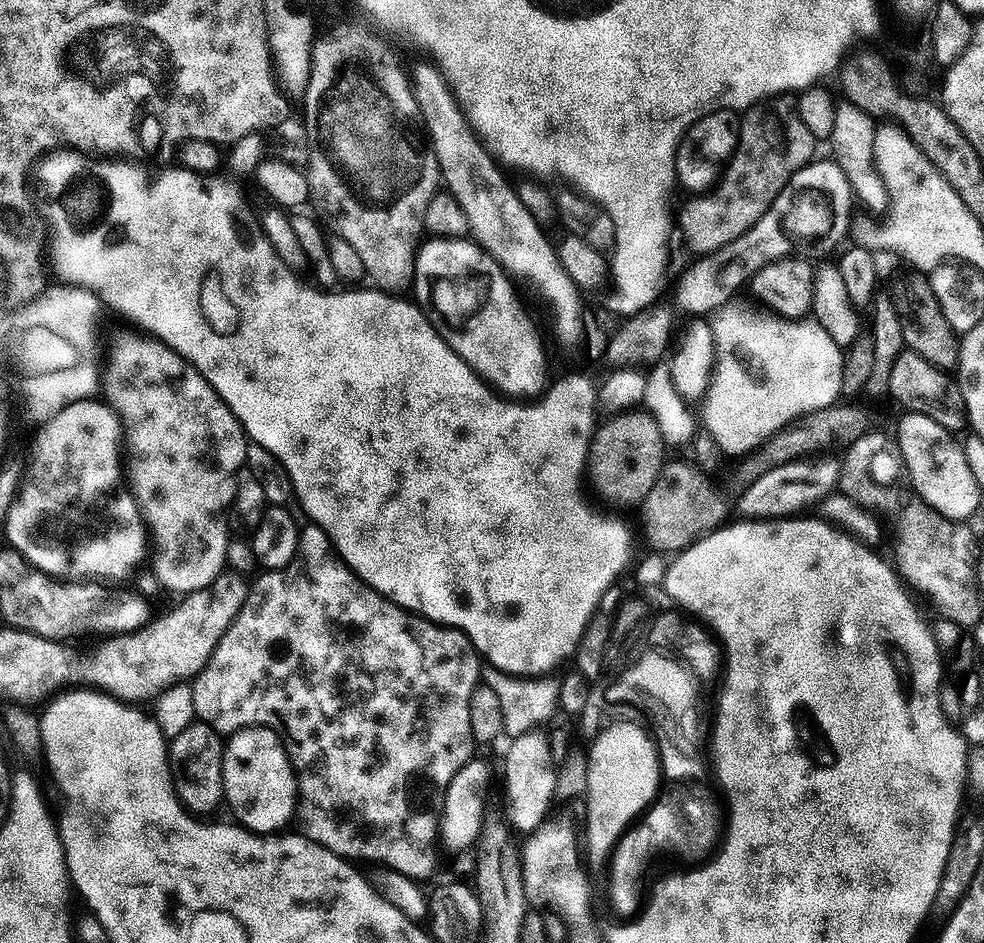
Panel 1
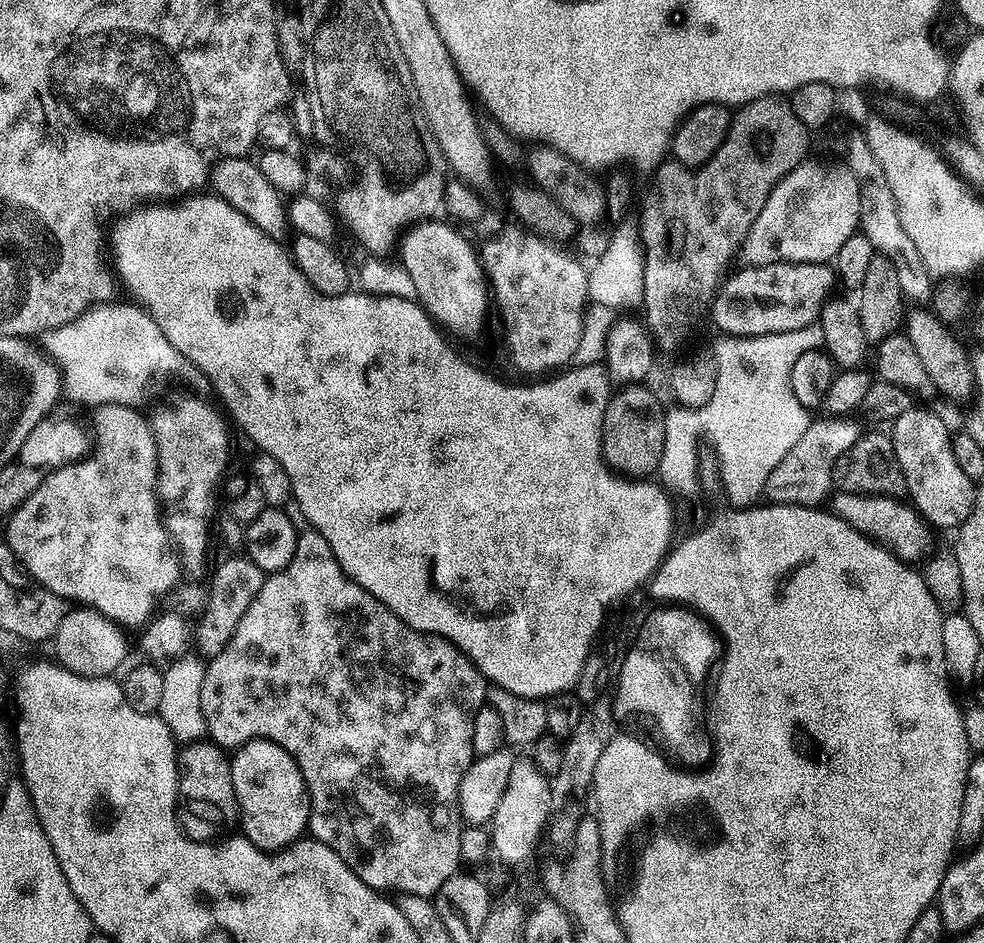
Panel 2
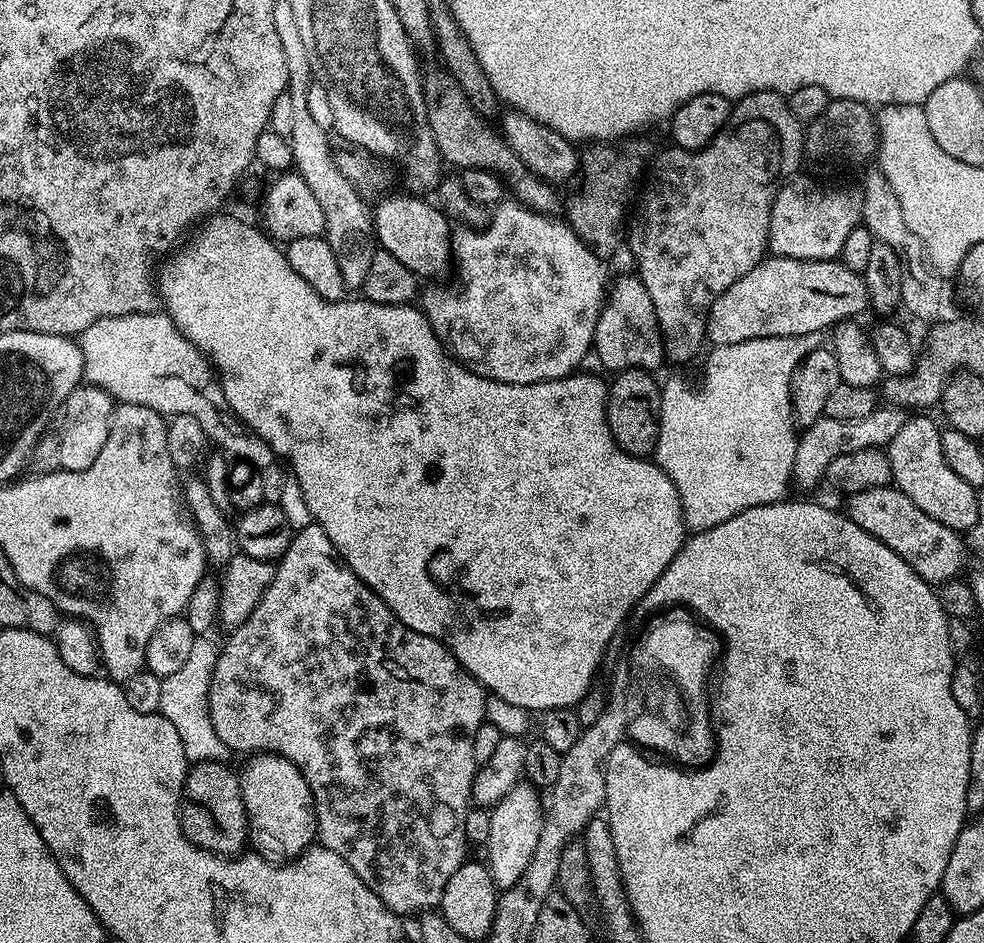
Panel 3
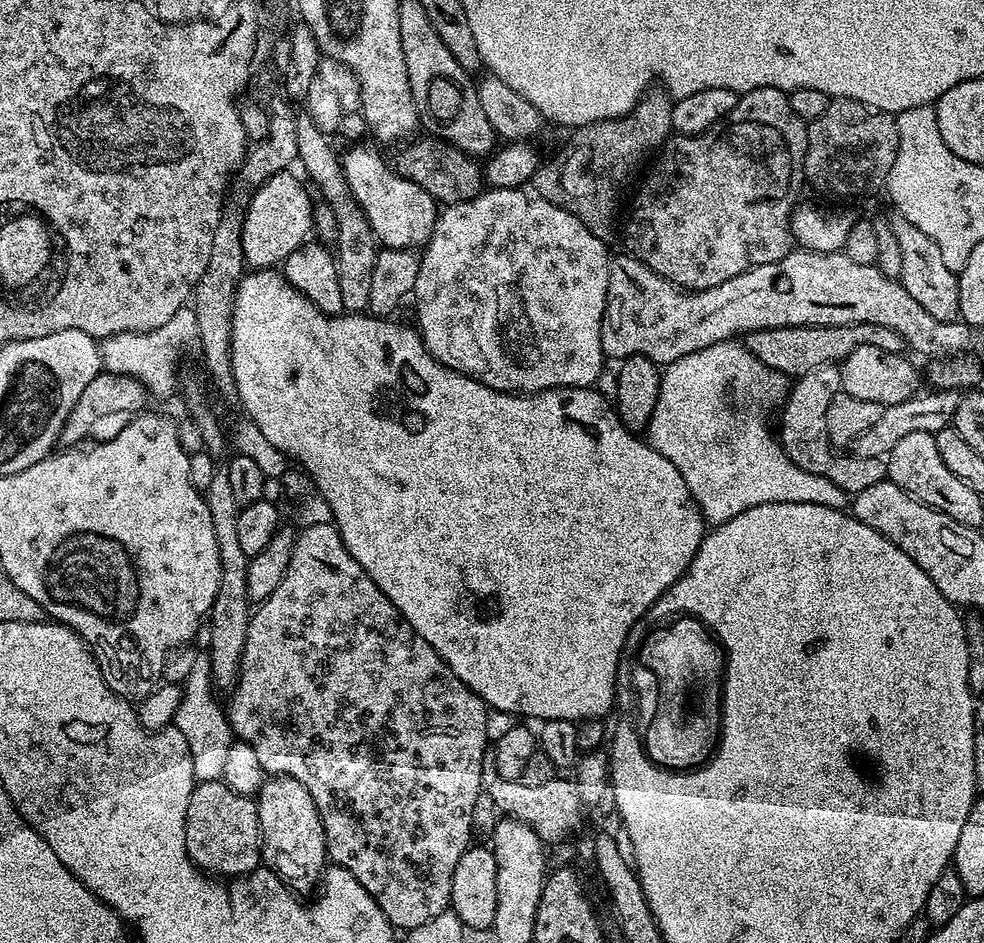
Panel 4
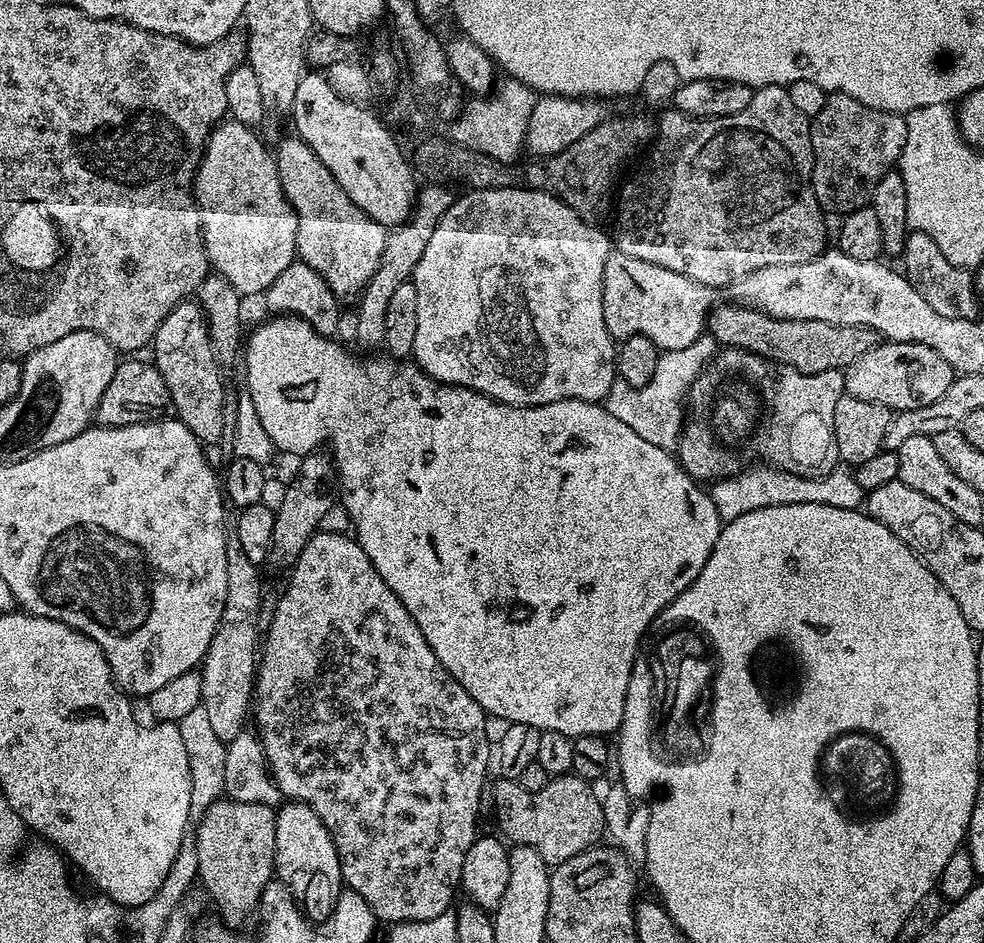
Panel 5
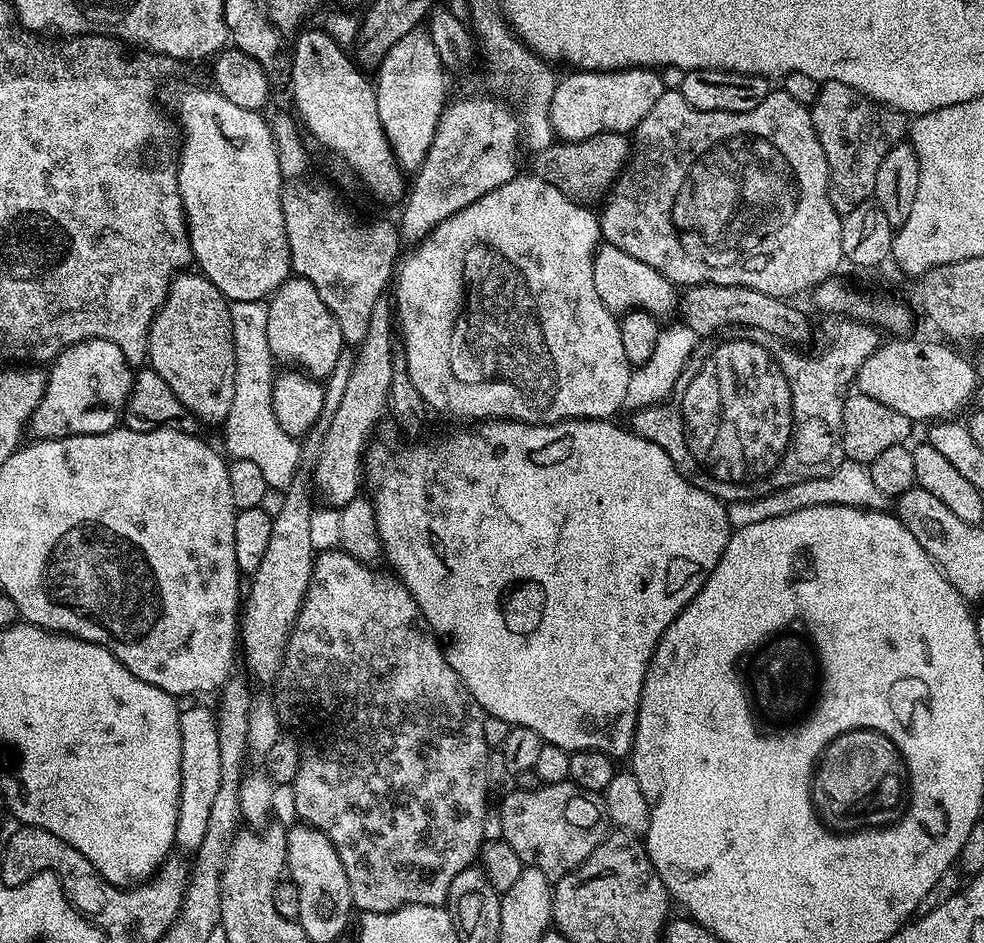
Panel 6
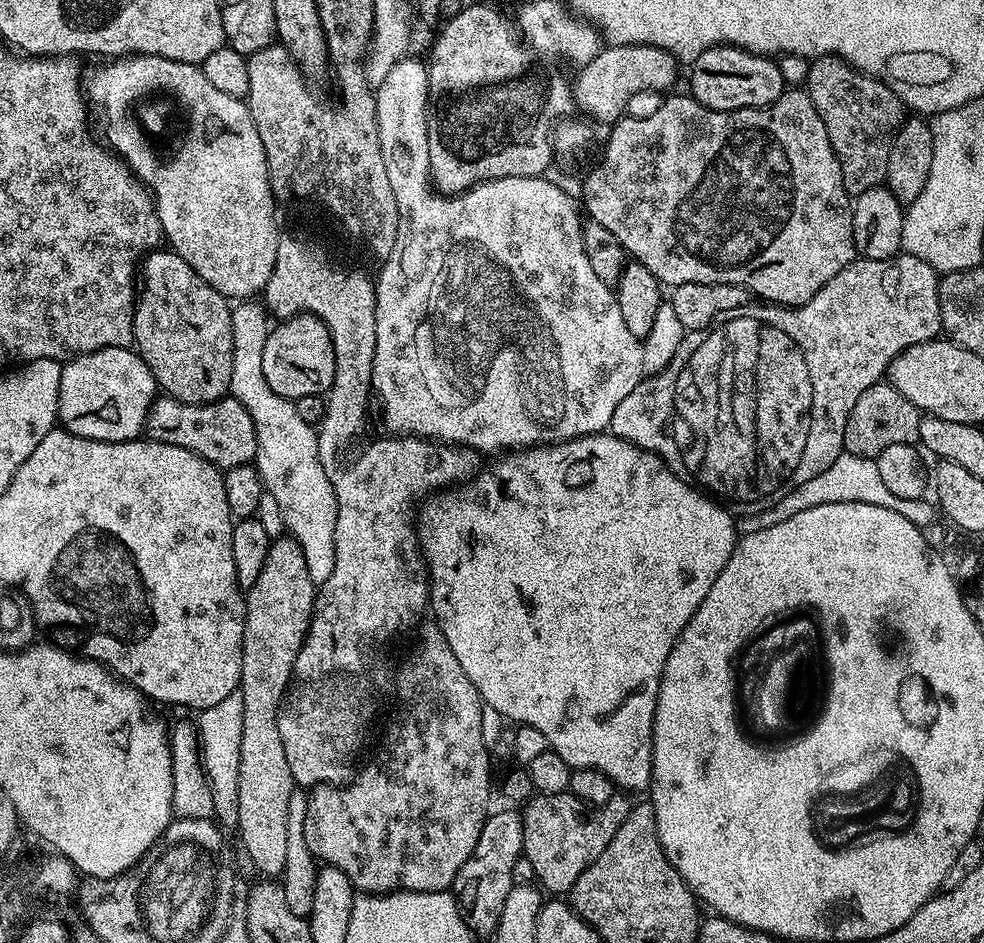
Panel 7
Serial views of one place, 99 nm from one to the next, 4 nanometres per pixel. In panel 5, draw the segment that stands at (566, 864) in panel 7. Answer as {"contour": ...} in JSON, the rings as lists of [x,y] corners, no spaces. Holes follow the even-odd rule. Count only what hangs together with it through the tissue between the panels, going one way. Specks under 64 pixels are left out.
{"contour":[[[575,774],[549,779],[541,791],[528,791],[517,781],[497,779],[494,806],[502,833],[511,843],[537,849],[550,866],[593,847],[604,828],[604,810],[589,781]]]}

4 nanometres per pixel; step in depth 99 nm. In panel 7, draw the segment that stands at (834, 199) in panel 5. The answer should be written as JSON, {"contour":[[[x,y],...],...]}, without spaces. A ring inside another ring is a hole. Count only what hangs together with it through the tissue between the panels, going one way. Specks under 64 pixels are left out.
{"contour":[[[822,56],[810,63],[806,91],[810,102],[814,102],[814,110],[818,110],[818,118],[822,118],[822,126],[826,126],[826,134],[830,134],[830,146],[834,146],[834,154],[842,166],[842,182],[849,197],[855,198],[866,194],[866,190],[881,187],[888,175],[890,146],[894,142],[896,131],[906,119],[906,109],[894,90],[890,90],[890,86],[875,80],[873,76],[858,71],[839,56]]]}

